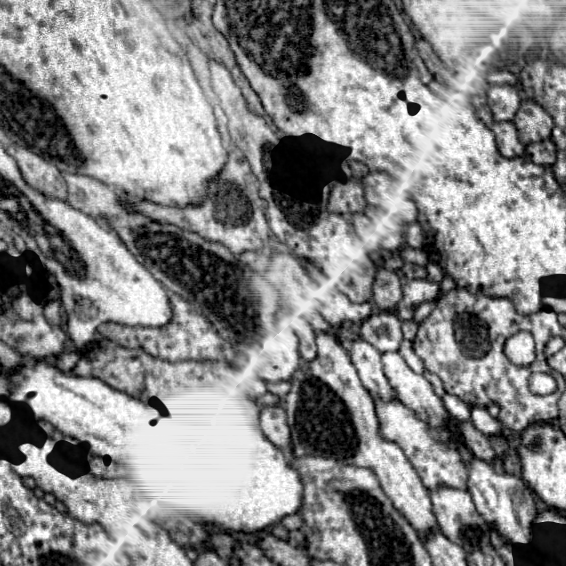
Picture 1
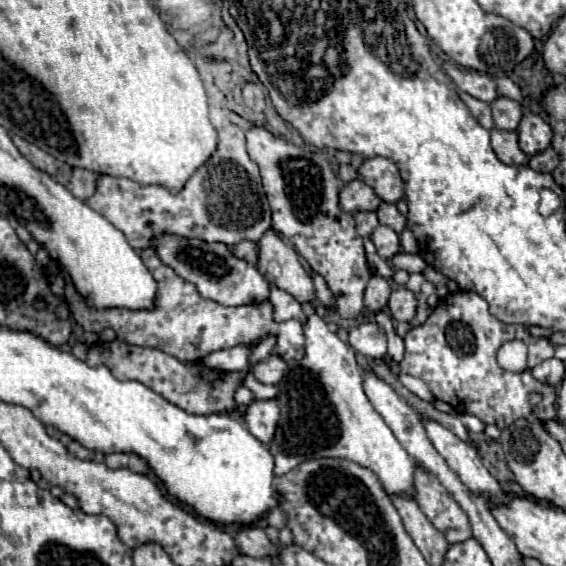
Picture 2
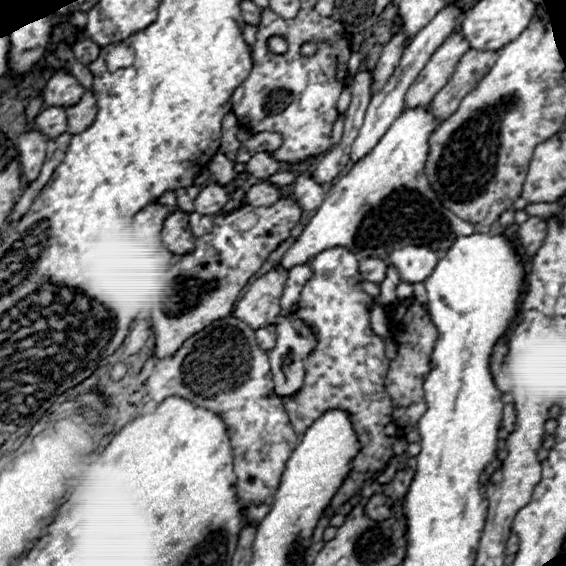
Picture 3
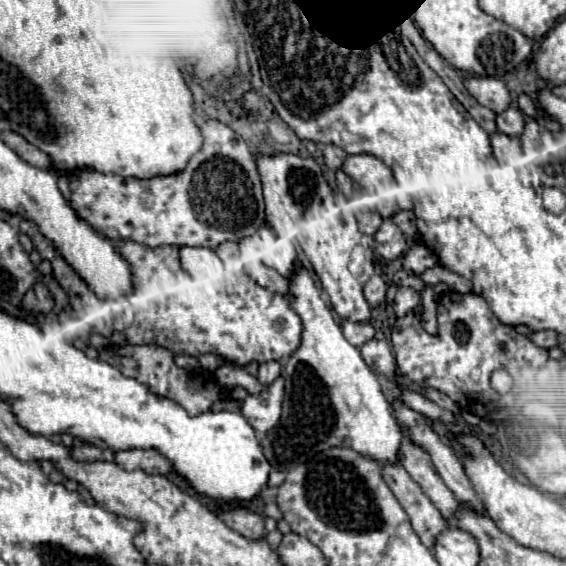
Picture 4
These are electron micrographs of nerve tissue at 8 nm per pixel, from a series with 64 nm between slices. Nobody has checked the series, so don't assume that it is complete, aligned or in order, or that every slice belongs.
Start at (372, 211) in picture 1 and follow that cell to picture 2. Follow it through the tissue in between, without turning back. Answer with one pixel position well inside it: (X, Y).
(389, 215)

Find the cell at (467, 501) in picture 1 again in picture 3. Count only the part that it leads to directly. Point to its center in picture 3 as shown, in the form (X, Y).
(430, 80)

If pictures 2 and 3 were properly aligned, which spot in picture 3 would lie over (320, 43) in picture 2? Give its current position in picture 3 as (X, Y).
(44, 326)

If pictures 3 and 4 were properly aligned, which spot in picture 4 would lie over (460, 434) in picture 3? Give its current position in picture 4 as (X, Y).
(88, 400)

